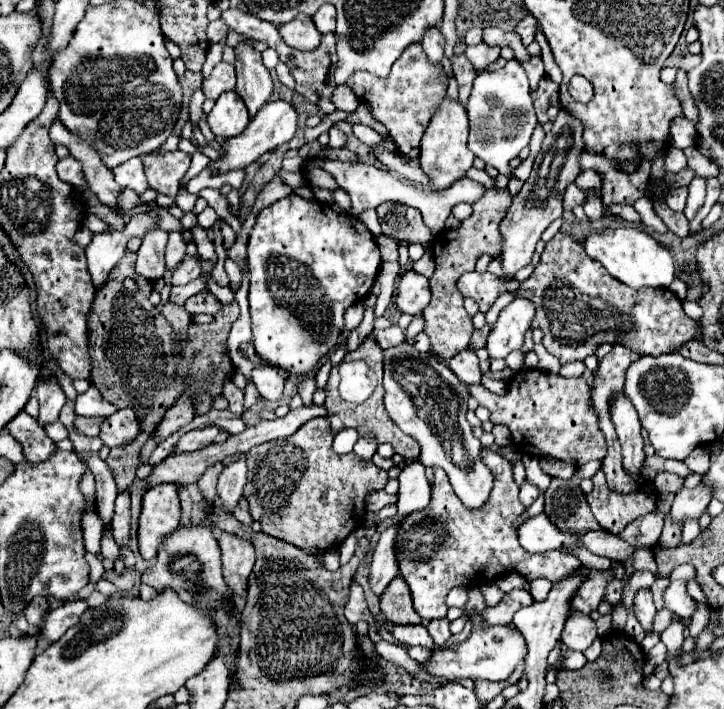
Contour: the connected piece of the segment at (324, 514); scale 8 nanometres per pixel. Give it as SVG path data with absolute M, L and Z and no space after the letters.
M314 418L314 420L306 422L306 424L304 424L296 434L292 434L292 436L282 438L282 440L274 440L274 442L266 442L266 444L260 444L260 446L254 446L254 448L250 450L250 454L248 454L248 482L246 482L246 486L244 486L244 498L248 500L248 508L250 508L252 518L262 524L262 530L264 530L266 534L276 536L276 538L280 538L280 540L284 540L284 542L290 542L290 544L294 544L294 546L298 546L298 548L328 550L328 548L340 546L342 540L344 540L350 532L354 532L354 528L358 526L358 522L360 522L360 526L362 526L364 516L366 516L366 496L368 496L368 492L372 492L372 490L384 488L386 482L388 482L388 474L386 474L386 470L378 468L374 462L368 462L368 460L358 458L354 452L350 452L350 454L336 454L336 452L332 450L332 440L334 440L334 432L332 432L328 420L326 420L326 418Z

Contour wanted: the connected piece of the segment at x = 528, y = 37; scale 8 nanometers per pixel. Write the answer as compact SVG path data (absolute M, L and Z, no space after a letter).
M526 16L522 22L518 22L518 24L516 24L514 32L522 38L522 44L524 44L524 46L528 46L528 44L534 40L536 26L538 26L538 22L534 20L534 16Z

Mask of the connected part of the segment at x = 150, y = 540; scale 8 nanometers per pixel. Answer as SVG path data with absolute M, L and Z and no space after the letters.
M158 484L142 498L138 520L138 548L144 560L154 560L156 550L166 534L180 524L180 498L176 484Z

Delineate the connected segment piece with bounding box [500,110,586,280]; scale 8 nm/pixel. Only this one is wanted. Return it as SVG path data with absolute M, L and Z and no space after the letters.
M558 112L558 118L554 120L552 130L544 136L540 152L534 160L534 168L532 174L528 178L528 182L522 186L522 190L514 196L512 206L508 210L506 220L502 222L502 236L504 236L504 250L500 254L502 262L504 262L504 270L506 270L506 280L512 278L512 274L520 268L524 268L526 264L530 264L532 254L536 250L536 244L542 236L542 232L556 220L562 216L564 206L562 206L562 198L564 198L564 190L578 178L578 174L582 172L580 168L580 152L586 150L586 144L582 140L582 124L580 120L576 120L574 116L568 116L568 112Z

